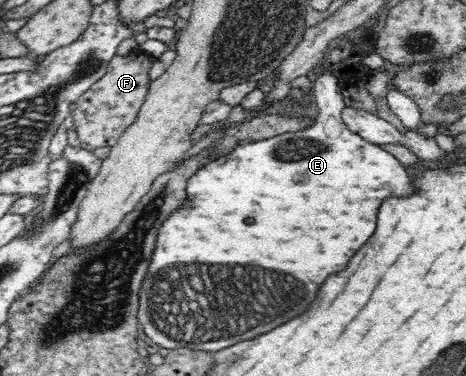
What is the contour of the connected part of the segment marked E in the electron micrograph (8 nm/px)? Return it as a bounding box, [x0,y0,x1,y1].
[139,72,414,353]

